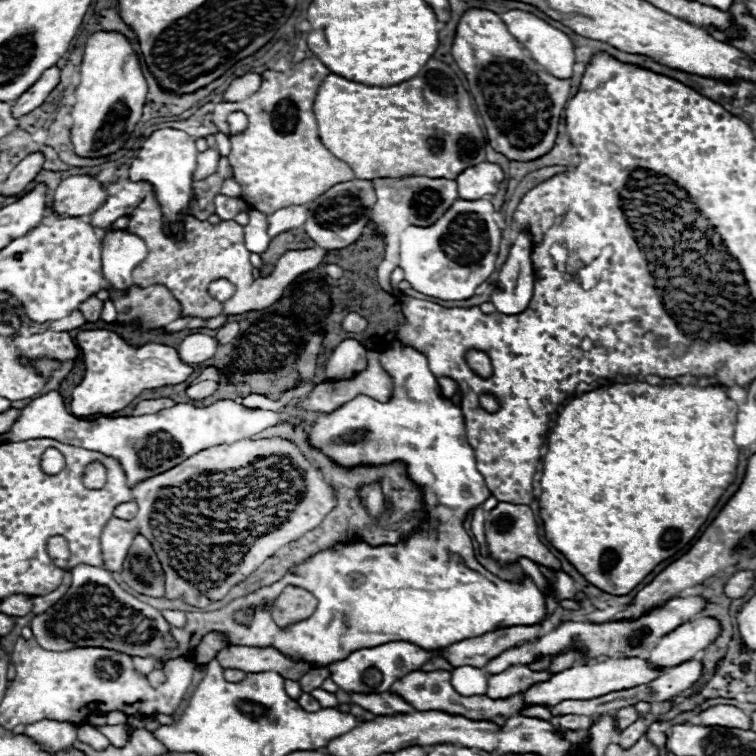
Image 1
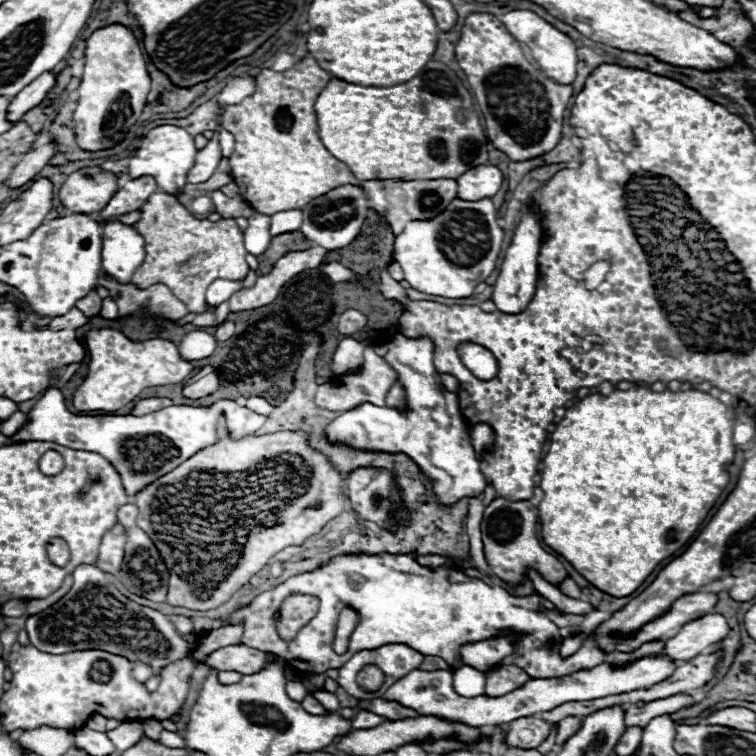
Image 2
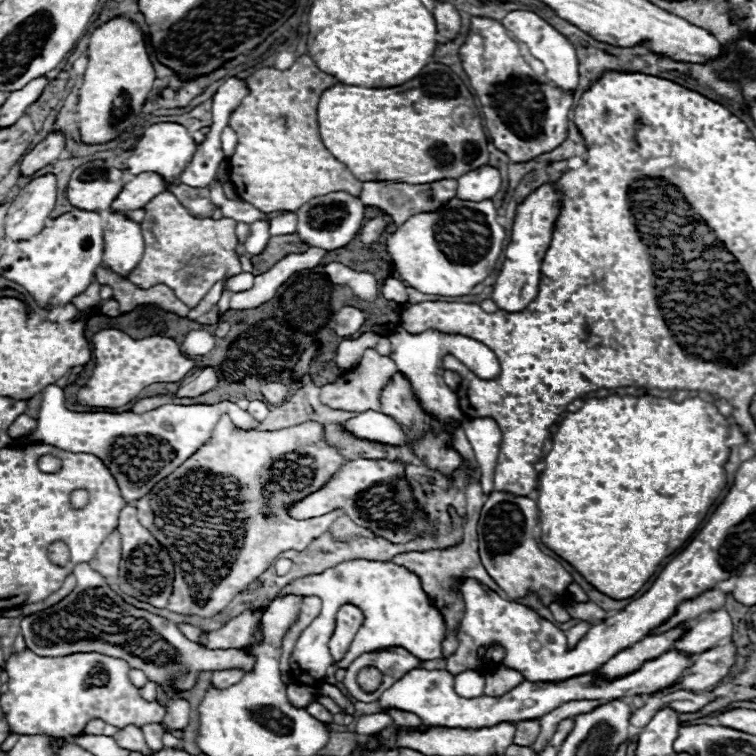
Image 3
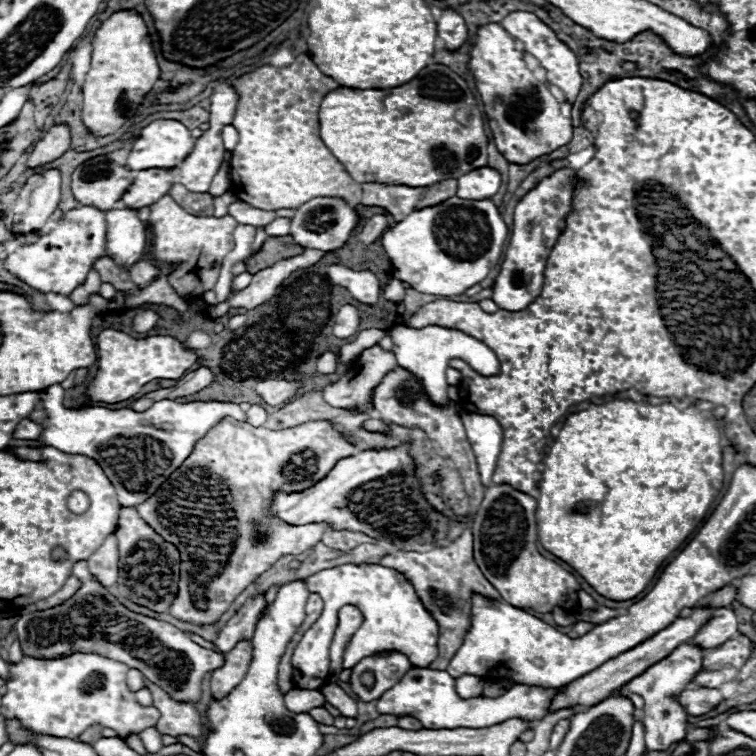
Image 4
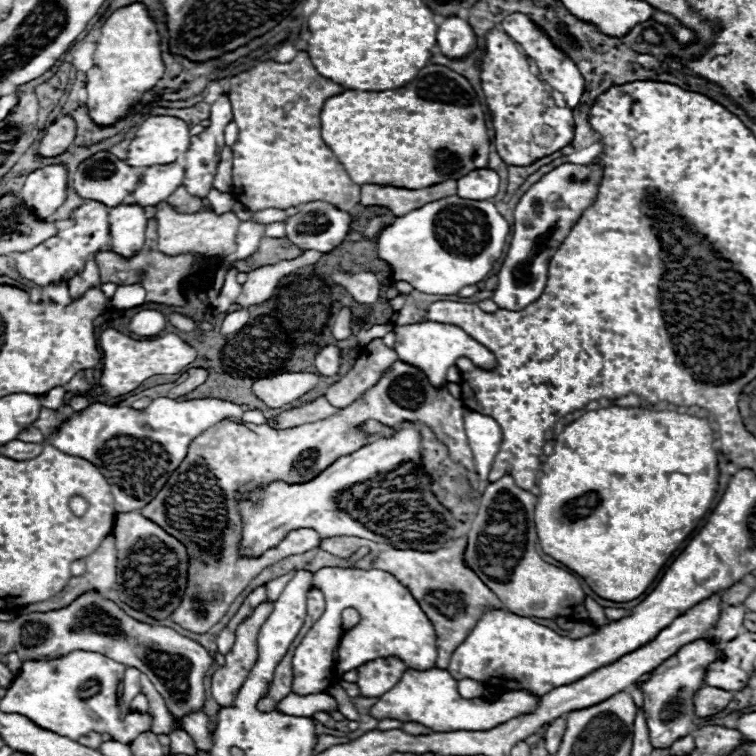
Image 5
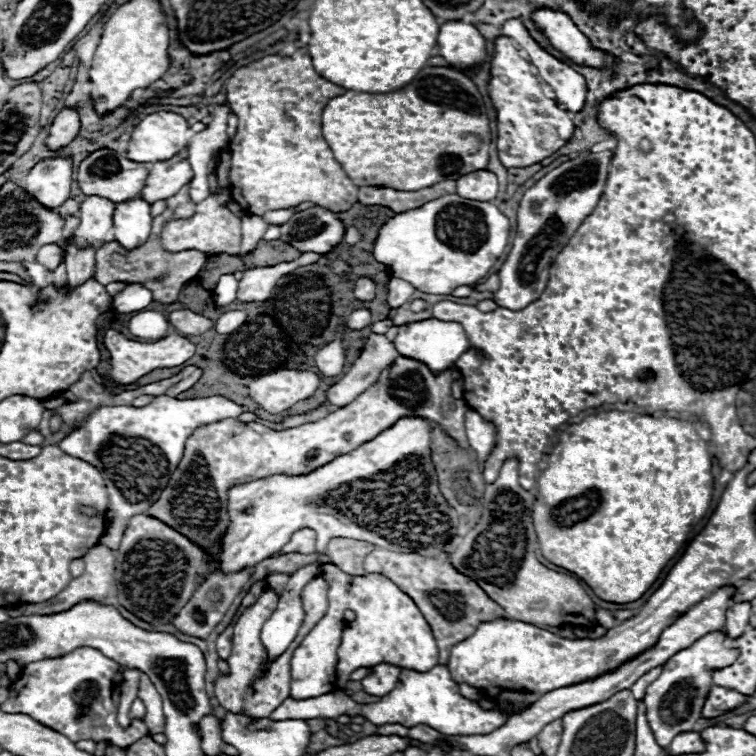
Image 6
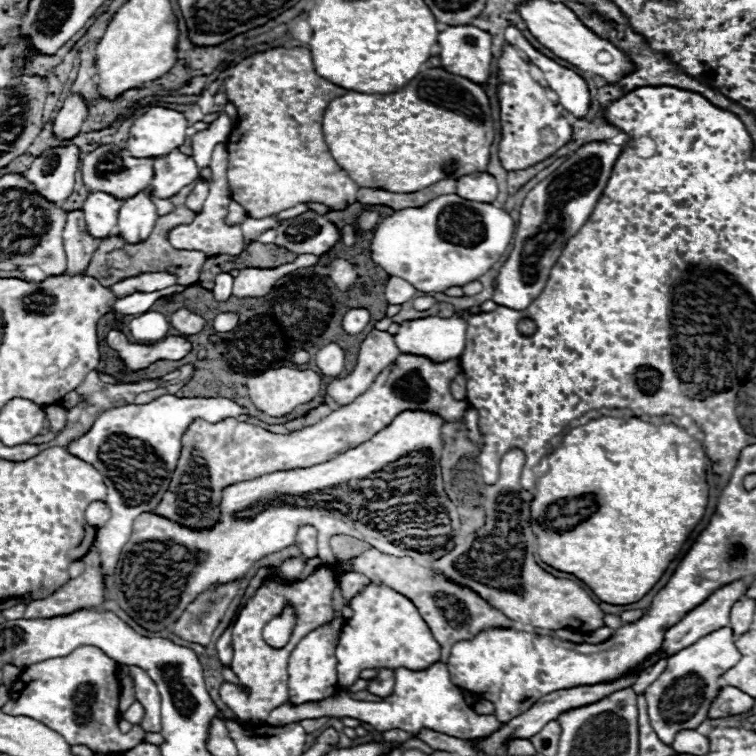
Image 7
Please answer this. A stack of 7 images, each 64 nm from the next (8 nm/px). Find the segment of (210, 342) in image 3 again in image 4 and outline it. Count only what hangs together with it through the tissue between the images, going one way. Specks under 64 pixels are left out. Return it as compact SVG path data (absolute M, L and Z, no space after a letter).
M194 330L194 332L190 332L190 336L188 336L188 340L184 342L184 346L190 348L190 350L208 348L208 346L210 346L210 336L208 336L206 332L202 332L202 330Z

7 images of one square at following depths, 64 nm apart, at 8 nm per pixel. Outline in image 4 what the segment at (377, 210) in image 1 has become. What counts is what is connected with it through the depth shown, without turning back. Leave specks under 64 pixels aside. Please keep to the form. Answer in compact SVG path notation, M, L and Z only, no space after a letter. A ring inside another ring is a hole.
M456 180L438 182L438 184L426 186L426 188L364 183L362 184L361 204L364 206L382 206L396 220L402 220L414 210L422 210L426 206L440 204L452 196L456 196ZM396 278L384 288L384 298L386 300L402 300L404 296L406 296L406 290L404 290L402 282L396 280Z

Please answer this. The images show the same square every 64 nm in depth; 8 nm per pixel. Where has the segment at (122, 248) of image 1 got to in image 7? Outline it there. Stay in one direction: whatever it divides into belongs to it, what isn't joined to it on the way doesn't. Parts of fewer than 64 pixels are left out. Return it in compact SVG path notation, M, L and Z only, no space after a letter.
M138 192L134 198L124 200L120 212L118 212L118 226L112 232L112 236L119 235L126 242L140 242L146 240L160 218L154 198L150 198L150 192Z

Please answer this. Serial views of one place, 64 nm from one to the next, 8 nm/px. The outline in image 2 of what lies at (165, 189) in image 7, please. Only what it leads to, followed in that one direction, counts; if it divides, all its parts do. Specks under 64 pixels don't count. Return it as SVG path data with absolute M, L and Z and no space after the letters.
M142 176L142 178L132 178L124 184L122 190L118 190L112 200L108 202L108 206L98 212L98 222L106 222L110 218L122 216L126 212L132 210L140 210L140 206L146 202L146 198L150 198L150 194L158 192L158 184L154 178L150 176Z

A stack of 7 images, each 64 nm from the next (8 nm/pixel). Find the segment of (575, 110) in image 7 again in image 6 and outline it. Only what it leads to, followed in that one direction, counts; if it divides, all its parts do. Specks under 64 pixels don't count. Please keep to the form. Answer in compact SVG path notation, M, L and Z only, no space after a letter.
M514 18L504 24L502 34L516 40L518 46L528 52L530 62L538 68L540 78L552 86L552 90L556 92L556 100L560 104L564 104L566 110L576 114L584 108L586 94L588 94L586 80L576 70L572 70L572 66L568 66L564 62L556 62L554 56L550 56L544 48L540 48L530 38L530 34L522 26L522 22L516 22Z

